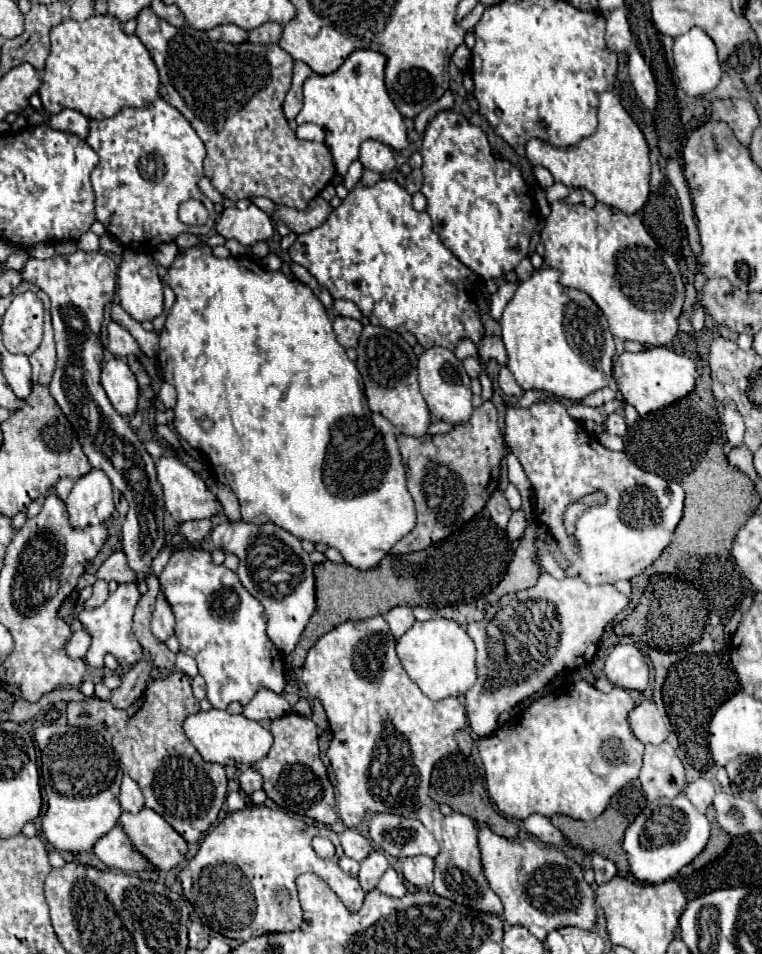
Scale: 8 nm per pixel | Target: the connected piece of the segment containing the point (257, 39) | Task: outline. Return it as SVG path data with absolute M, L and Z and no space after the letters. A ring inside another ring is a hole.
M266 22L254 30L248 32L248 42L252 44L276 44L280 40L282 26L274 22Z

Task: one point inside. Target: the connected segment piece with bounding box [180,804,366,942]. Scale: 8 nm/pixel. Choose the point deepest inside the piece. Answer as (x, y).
(241, 883)

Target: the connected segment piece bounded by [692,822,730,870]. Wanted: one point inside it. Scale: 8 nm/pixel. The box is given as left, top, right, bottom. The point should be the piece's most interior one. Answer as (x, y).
(719, 841)

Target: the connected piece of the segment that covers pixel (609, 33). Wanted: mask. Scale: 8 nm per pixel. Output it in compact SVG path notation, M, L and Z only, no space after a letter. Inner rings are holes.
M616 8L606 18L606 44L614 52L624 52L632 44L632 32L630 32L624 8Z

